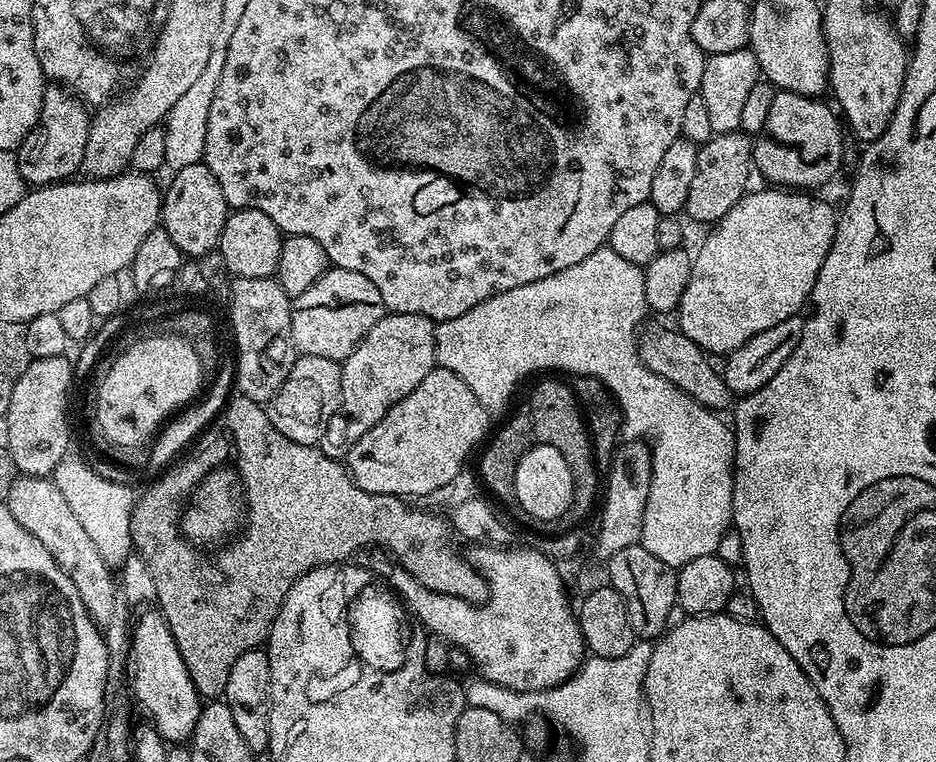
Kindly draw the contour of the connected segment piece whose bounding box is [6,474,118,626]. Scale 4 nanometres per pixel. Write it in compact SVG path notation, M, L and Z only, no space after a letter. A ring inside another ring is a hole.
M17 475L10 486L6 503L10 514L14 514L14 522L30 530L30 534L34 534L34 538L38 538L38 542L42 542L42 546L50 550L54 562L58 562L70 582L74 582L78 598L82 598L86 610L97 625L105 626L104 624L110 623L116 612L116 600L118 604L117 581L102 554L98 554L94 541L86 534L86 529L78 523L74 510L70 510L70 505L66 502L62 490L58 490L55 479Z

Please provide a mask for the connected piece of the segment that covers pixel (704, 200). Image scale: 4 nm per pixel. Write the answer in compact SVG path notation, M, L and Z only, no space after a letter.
M717 132L711 140L699 145L698 170L694 170L694 179L690 185L690 194L686 198L683 215L697 220L700 224L715 225L738 203L743 196L748 195L752 176L754 177L754 161L752 149L754 140L749 133Z

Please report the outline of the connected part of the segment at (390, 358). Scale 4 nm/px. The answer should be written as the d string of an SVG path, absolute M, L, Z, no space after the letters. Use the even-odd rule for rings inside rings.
M385 314L342 361L340 409L334 420L336 429L332 428L322 440L325 454L335 460L347 457L370 426L378 426L385 414L402 402L434 367L437 367L436 324L422 314Z

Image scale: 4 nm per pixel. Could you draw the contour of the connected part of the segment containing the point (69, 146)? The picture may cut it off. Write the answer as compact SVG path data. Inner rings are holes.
M60 86L45 87L40 123L34 126L34 130L30 130L30 134L26 134L26 138L14 152L25 184L43 186L73 179L84 163L89 123L89 109L79 96Z

